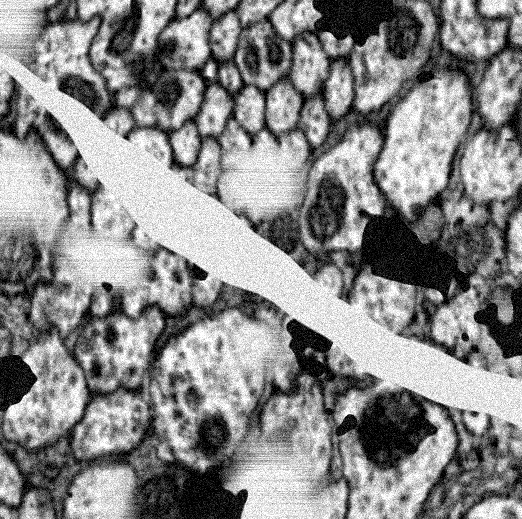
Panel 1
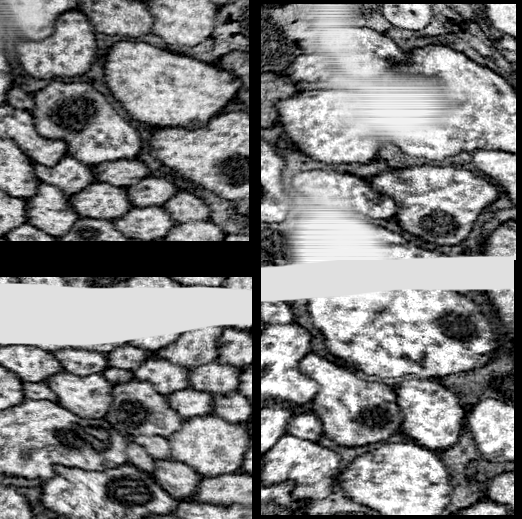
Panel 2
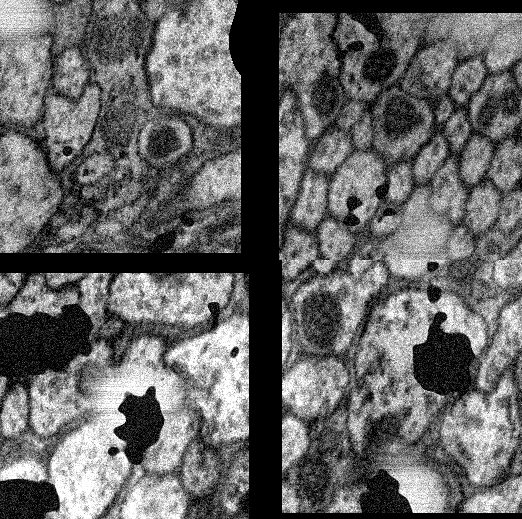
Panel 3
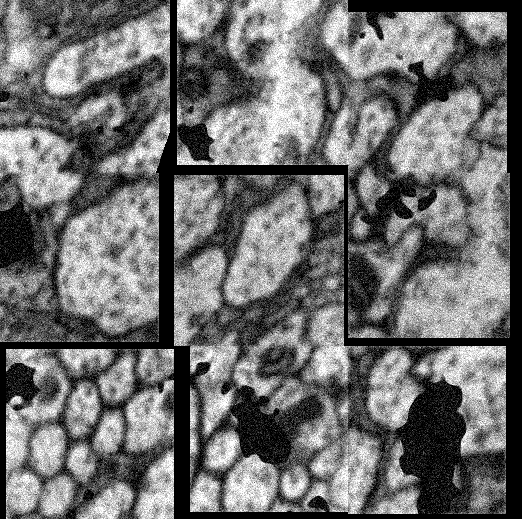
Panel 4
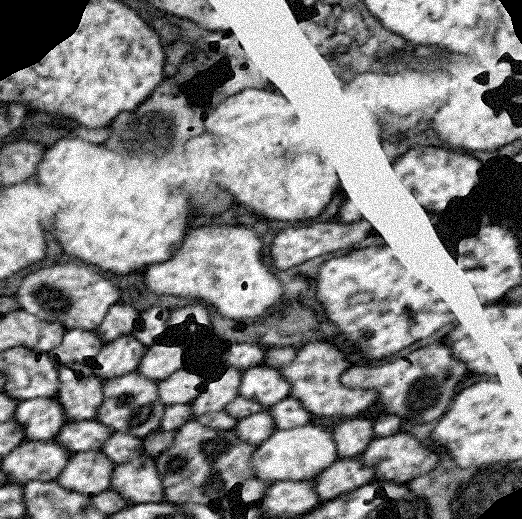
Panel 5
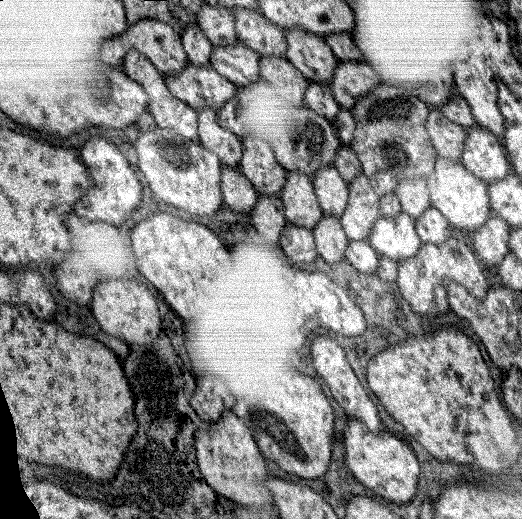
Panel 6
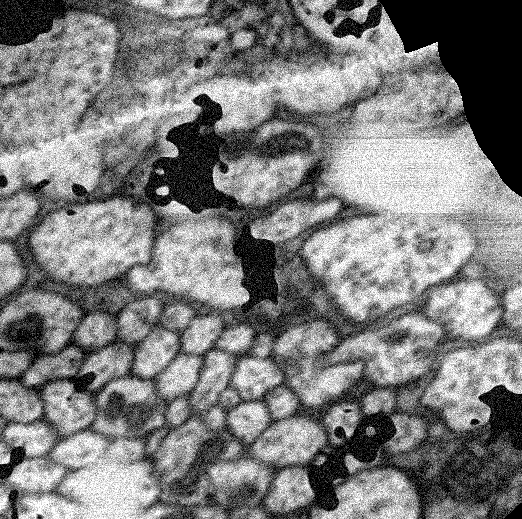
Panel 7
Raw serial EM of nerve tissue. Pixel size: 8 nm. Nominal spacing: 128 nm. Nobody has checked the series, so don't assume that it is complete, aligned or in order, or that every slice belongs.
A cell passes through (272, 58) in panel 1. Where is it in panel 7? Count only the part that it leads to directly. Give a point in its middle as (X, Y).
(128, 405)

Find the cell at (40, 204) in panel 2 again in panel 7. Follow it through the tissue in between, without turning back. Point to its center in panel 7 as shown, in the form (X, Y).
(69, 408)

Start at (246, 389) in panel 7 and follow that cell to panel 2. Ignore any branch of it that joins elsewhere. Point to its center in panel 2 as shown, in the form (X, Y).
(241, 348)

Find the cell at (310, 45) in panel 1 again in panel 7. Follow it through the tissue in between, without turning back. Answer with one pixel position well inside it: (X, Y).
(114, 360)

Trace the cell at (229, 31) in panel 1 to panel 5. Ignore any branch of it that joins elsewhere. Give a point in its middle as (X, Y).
(118, 447)

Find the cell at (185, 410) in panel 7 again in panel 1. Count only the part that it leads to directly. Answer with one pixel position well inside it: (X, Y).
(228, 73)

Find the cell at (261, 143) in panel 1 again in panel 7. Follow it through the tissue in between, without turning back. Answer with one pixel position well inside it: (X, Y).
(198, 338)

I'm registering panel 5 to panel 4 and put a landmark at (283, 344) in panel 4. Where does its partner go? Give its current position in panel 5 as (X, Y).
(437, 25)

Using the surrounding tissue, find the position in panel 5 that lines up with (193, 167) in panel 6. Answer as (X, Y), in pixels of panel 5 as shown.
(78, 307)

